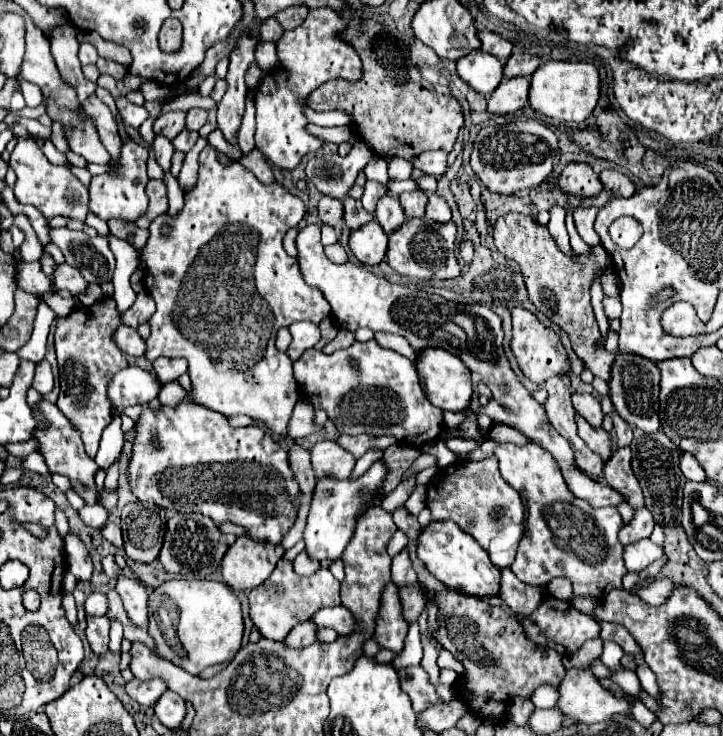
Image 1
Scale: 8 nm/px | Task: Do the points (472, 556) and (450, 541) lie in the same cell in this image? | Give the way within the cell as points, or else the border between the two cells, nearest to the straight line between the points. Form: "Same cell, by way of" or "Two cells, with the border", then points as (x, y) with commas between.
Same cell, by way of (467, 559)

